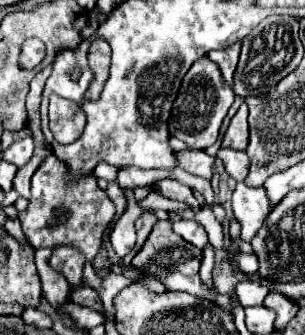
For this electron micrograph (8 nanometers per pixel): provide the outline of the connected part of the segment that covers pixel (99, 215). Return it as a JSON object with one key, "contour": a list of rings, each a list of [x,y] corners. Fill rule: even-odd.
{"contour":[[[55,155],[47,157],[31,179],[31,199],[29,207],[19,213],[19,221],[25,237],[35,249],[55,247],[59,243],[67,243],[85,253],[87,263],[93,263],[95,255],[101,249],[103,233],[115,215],[115,207],[109,201],[107,193],[97,187],[95,175],[85,175],[71,179],[71,173],[63,161]]]}

